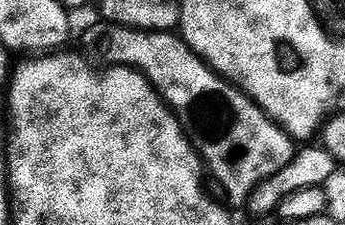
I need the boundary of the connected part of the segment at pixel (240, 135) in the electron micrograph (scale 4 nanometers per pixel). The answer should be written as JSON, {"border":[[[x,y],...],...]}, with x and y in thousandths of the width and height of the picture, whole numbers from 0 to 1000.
{"border":[[[319,93],[284,98],[243,147],[238,222],[310,298],[388,298],[438,364],[449,409],[504,493],[609,791],[614,778],[646,827],[655,898],[672,924],[701,924],[757,804],[786,796],[791,769],[826,751],[826,733],[849,716],[858,622],[806,564],[710,409],[603,298],[516,151],[461,138],[472,129],[357,120]]]}

